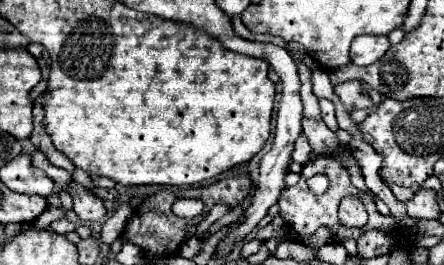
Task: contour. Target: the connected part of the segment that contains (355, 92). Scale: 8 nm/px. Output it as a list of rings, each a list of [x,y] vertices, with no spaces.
[[[348,80],[346,84],[336,86],[334,92],[338,94],[342,106],[344,106],[348,112],[352,112],[352,110],[356,110],[356,108],[368,108],[368,106],[372,106],[372,100],[362,94],[362,86],[360,86],[358,80]]]

